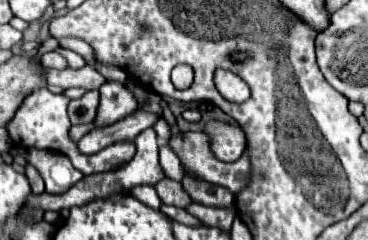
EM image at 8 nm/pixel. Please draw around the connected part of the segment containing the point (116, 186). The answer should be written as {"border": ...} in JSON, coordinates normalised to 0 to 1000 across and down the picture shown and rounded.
{"border":[[[397,538],[397,546],[386,546],[370,579],[364,579],[364,596],[370,596],[370,646],[364,646],[364,663],[353,671],[353,679],[342,679],[337,696],[326,696],[326,704],[310,704],[310,713],[288,713],[288,721],[255,721],[255,729],[234,729],[228,746],[217,746],[201,779],[190,779],[179,804],[163,804],[163,813],[130,813],[130,804],[120,804],[120,813],[109,813],[109,821],[92,821],[92,813],[82,813],[76,821],[76,854],[87,854],[87,863],[109,863],[109,871],[120,871],[120,879],[163,879],[163,871],[190,871],[190,863],[223,863],[223,854],[234,854],[234,846],[245,846],[245,838],[261,838],[261,829],[293,829],[293,821],[304,821],[304,813],[315,813],[315,804],[332,804],[332,796],[353,796],[359,779],[370,779],[370,771],[418,771],[418,763],[429,763],[435,746],[446,746],[451,738],[451,721],[446,721],[446,704],[435,696],[435,671],[429,671],[429,588],[424,588],[424,554],[413,546],[413,538]]]}

